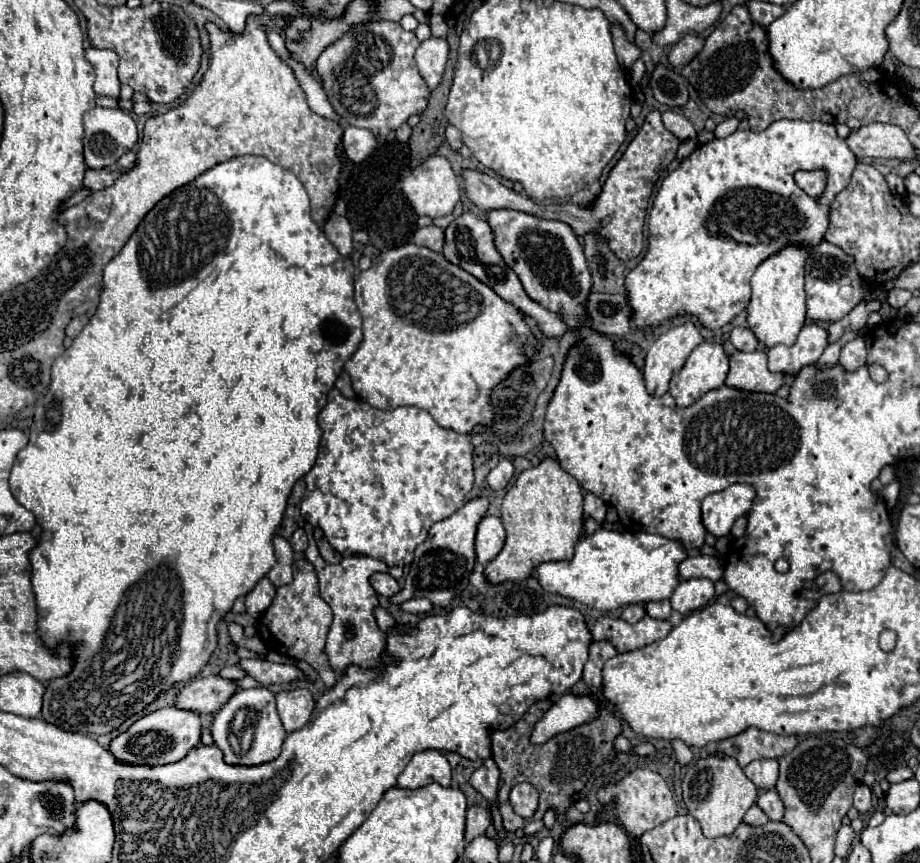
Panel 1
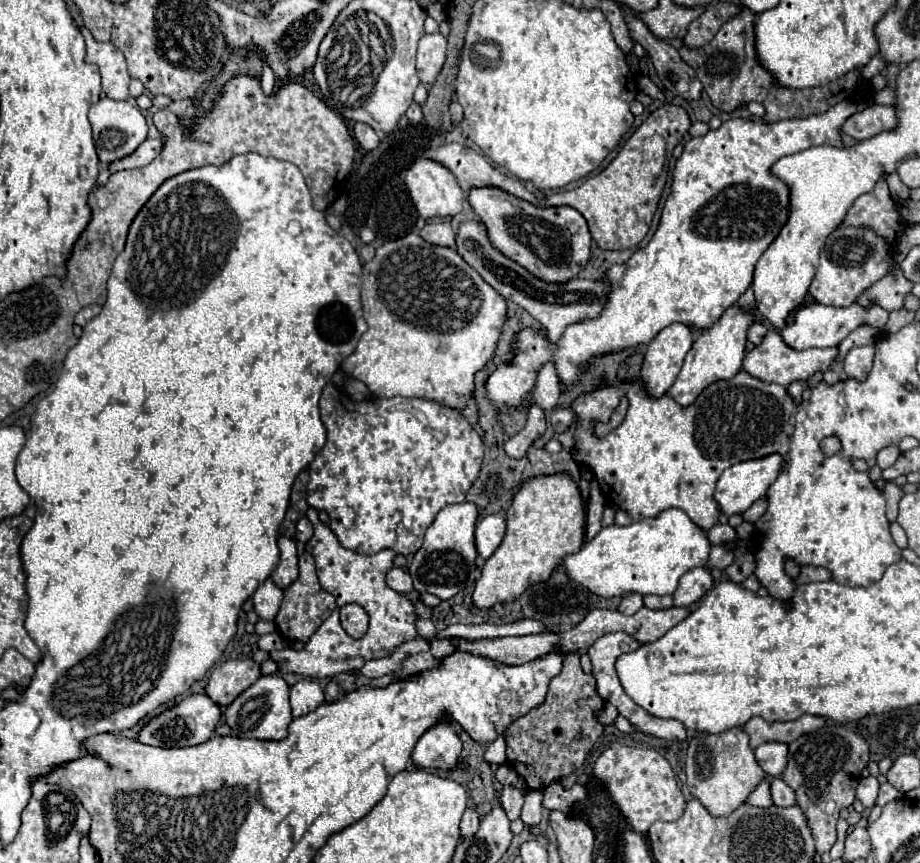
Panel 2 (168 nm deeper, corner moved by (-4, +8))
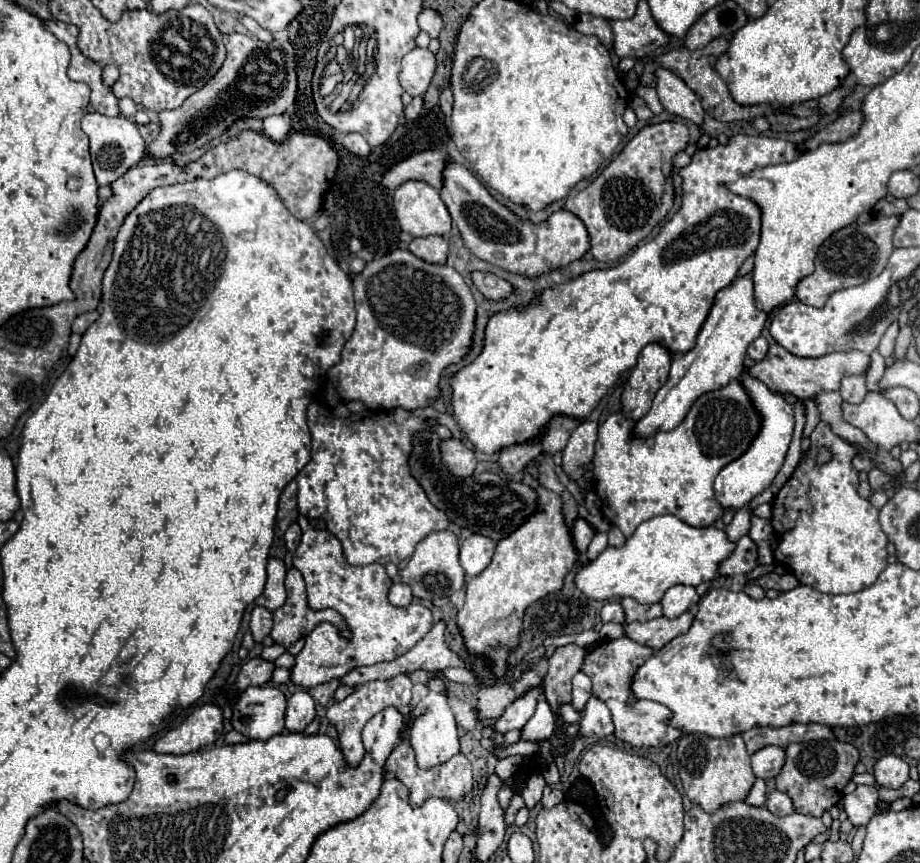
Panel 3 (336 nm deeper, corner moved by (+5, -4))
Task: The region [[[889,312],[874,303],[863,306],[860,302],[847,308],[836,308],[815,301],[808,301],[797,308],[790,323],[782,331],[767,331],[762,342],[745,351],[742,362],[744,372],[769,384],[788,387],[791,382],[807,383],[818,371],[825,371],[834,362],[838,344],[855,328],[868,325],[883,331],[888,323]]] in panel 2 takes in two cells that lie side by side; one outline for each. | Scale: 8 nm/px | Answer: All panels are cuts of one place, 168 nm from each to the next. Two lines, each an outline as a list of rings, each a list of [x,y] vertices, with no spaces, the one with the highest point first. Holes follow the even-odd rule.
[[[808,301],[801,308],[797,308],[792,315],[790,323],[779,331],[782,341],[796,351],[809,350],[810,348],[838,347],[838,344],[851,334],[855,328],[868,325],[883,331],[888,323],[889,312],[874,303],[863,306],[860,302],[848,305],[847,308],[836,308],[815,301]]]
[[[771,330],[767,331],[760,344],[755,345],[752,350],[745,351],[741,370],[766,383],[788,387],[794,381],[807,383],[816,372],[827,370],[834,362],[837,352],[837,347],[796,351],[782,341],[779,331]]]

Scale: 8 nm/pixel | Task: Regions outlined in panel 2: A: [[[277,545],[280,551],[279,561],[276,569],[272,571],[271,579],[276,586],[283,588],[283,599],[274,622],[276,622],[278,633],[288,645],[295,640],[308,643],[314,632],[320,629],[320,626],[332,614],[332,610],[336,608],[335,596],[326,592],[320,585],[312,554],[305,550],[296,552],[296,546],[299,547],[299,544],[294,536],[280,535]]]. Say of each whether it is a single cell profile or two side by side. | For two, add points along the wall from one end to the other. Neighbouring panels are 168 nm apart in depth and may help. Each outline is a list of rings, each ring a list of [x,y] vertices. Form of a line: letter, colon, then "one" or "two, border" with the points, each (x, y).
A: two, border (300, 552), (298, 555), (298, 576), (283, 588)

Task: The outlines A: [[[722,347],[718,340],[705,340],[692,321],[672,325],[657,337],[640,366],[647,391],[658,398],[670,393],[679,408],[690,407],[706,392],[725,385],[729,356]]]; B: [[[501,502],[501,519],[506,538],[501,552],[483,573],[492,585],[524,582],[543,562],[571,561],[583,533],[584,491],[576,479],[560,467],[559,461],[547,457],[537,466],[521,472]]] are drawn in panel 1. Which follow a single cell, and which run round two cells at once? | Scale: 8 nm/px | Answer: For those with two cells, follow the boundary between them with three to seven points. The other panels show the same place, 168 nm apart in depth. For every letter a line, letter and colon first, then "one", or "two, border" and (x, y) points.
A: two, border (705, 340), (687, 356), (683, 365), (671, 377), (668, 392)
B: one

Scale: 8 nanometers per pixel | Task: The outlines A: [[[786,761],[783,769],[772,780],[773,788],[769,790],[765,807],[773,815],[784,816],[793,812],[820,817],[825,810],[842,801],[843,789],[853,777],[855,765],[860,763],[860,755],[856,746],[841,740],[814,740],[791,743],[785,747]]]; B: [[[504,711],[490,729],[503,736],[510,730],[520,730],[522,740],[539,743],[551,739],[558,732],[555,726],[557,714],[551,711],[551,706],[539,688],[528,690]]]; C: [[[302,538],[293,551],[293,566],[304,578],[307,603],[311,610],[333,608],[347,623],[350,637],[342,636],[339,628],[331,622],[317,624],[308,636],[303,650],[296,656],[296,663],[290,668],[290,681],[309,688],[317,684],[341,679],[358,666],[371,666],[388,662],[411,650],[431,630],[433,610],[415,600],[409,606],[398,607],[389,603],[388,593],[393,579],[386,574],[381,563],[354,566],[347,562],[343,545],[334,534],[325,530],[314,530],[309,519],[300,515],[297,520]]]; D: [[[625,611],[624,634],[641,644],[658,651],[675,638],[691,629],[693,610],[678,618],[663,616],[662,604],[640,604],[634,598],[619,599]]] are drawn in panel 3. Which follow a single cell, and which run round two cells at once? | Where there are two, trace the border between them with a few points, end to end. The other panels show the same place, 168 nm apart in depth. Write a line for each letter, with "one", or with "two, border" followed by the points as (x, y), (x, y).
A: two, border (774, 786), (789, 796), (796, 811)
B: two, border (542, 695), (537, 699), (534, 712), (524, 724), (522, 730)
C: one
D: two, border (662, 615), (644, 621), (635, 620), (624, 624)

